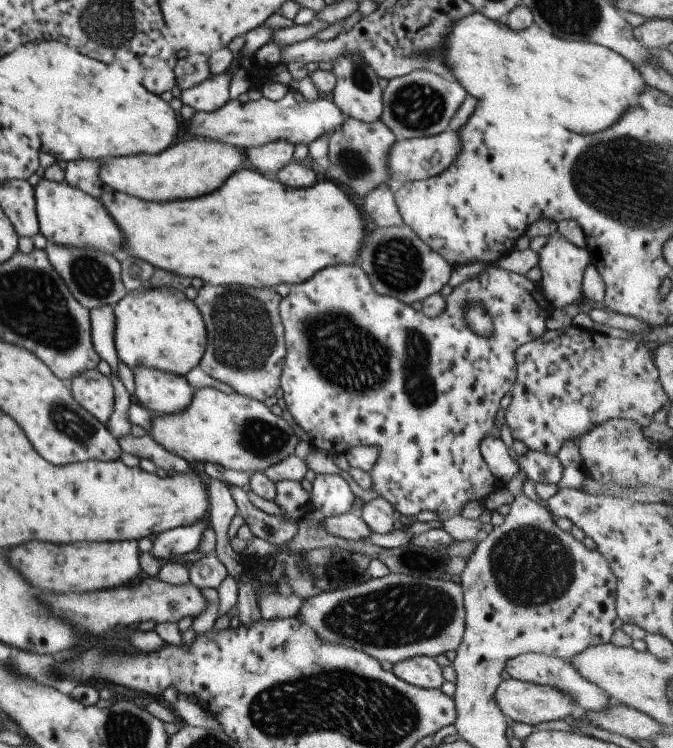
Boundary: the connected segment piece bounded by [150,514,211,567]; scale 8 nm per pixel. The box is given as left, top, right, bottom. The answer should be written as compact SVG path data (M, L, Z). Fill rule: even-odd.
M207 514L207 518L199 520L197 524L165 530L153 540L151 556L159 562L160 567L171 563L173 556L197 550L202 532L209 527L211 528L210 515Z

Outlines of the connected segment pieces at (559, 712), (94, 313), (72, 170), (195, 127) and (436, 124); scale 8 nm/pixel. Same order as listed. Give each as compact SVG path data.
M503 676L499 686L493 694L495 706L506 717L509 723L519 722L529 725L531 728L541 722L563 719L570 713L576 711L576 706L571 702L565 692L553 688L553 686L541 686L522 682L510 677Z
M103 305L88 310L90 314L90 339L93 350L111 368L111 373L117 377L115 364L117 362L114 347L115 315L111 305Z
M79 159L66 162L64 180L72 187L78 188L85 194L99 199L102 192L102 186L98 175L103 160Z
M287 92L280 100L270 101L261 97L258 100L239 102L229 99L221 108L213 112L195 111L190 121L181 123L180 130L185 130L191 137L201 136L217 140L234 147L258 147L275 139L285 139L288 143L307 145L319 136L330 135L343 121L342 113L333 101L317 98L313 102L295 102L292 94Z
M414 70L387 81L387 86L382 90L382 109L378 119L397 141L433 136L449 130L449 119L463 98L465 90L457 82L449 82L449 78L431 71Z

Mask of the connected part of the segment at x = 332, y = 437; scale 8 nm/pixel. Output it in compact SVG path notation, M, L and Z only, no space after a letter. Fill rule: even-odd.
M488 263L477 276L459 286L452 288L452 293L445 297L443 310L433 318L426 317L421 311L415 311L409 305L402 303L393 297L379 296L371 286L368 275L362 268L353 266L329 266L321 270L319 274L312 275L311 280L299 283L299 286L290 286L290 291L285 298L280 297L279 316L284 328L284 345L286 348L281 367L279 384L283 391L283 400L287 412L297 426L303 430L309 443L317 450L328 453L330 456L345 454L350 448L356 446L378 446L380 453L369 470L371 479L370 489L377 492L391 504L391 507L402 516L416 516L419 512L433 512L437 518L445 521L455 517L463 510L461 504L469 501L483 505L483 500L500 488L504 482L491 475L491 471L481 458L478 442L483 435L489 435L494 416L499 408L499 400L512 390L513 381L516 377L515 358L512 357L514 350L522 344L531 342L531 339L539 338L546 329L545 321L551 312L551 306L542 293L539 284L530 282L524 275L509 272ZM477 305L482 307L491 321L492 329L490 337L482 337L475 334L466 323L466 307Z

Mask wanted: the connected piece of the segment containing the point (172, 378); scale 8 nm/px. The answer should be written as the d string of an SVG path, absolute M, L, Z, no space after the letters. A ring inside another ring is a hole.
M140 366L132 368L132 375L132 398L151 414L178 413L191 400L193 388L185 377Z

